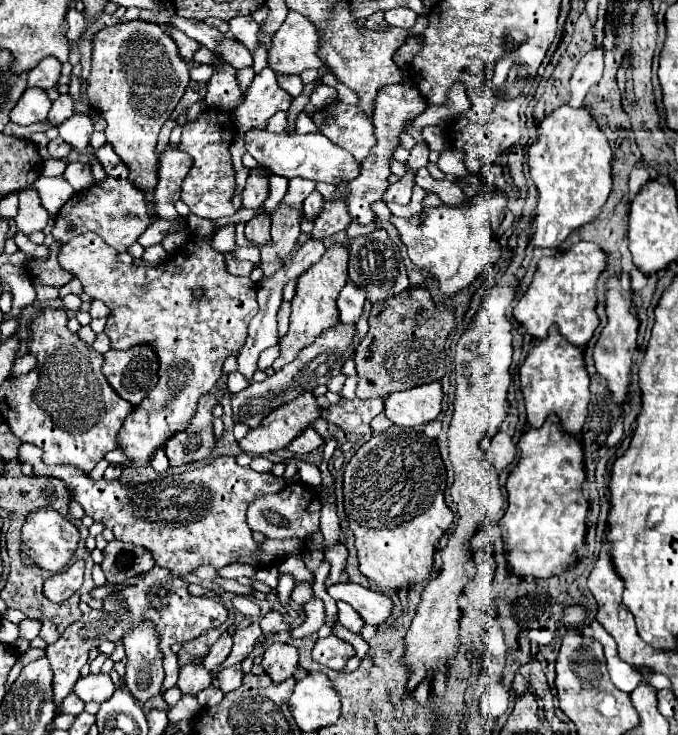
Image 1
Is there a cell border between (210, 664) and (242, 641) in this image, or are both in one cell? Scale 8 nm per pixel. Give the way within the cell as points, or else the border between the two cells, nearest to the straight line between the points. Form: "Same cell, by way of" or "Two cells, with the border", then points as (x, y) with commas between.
Two cells, with the border (218, 669), (218, 667), (221, 666), (221, 664), (225, 663), (225, 660), (227, 660), (229, 654), (231, 653), (233, 647), (232, 636)

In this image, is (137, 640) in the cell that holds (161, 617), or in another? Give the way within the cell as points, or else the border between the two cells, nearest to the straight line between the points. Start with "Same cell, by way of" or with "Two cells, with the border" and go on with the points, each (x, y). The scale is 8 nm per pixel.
Two cells, with the border (121, 644), (125, 634), (133, 631), (134, 623), (152, 622), (154, 624), (154, 633), (157, 633), (158, 636), (159, 650), (164, 656), (164, 670)

